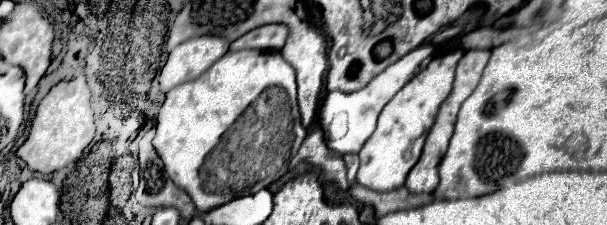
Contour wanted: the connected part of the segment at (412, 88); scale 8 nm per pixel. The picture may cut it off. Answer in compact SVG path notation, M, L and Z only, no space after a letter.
M464 50L458 52L446 52L432 58L432 62L420 70L380 112L376 130L366 140L366 144L360 150L360 168L356 174L356 180L360 186L370 190L394 190L404 186L404 180L412 166L418 162L422 154L422 146L426 140L426 134L430 130L430 124L434 122L434 116L438 112L438 106L448 98L454 82L454 70L458 60L462 58Z

